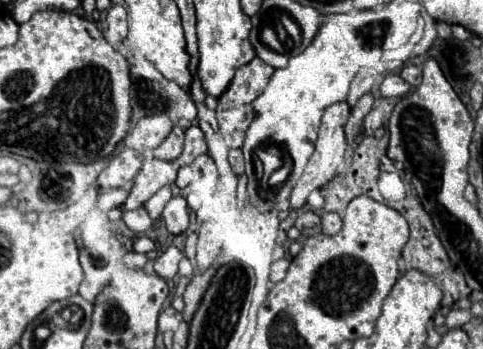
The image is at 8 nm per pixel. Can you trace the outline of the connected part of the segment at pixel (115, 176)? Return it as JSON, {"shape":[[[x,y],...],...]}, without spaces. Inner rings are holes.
{"shape":[[[123,148],[111,158],[97,182],[103,190],[125,188],[133,182],[133,176],[137,176],[137,168],[141,168],[141,154],[133,152],[133,148]]]}

